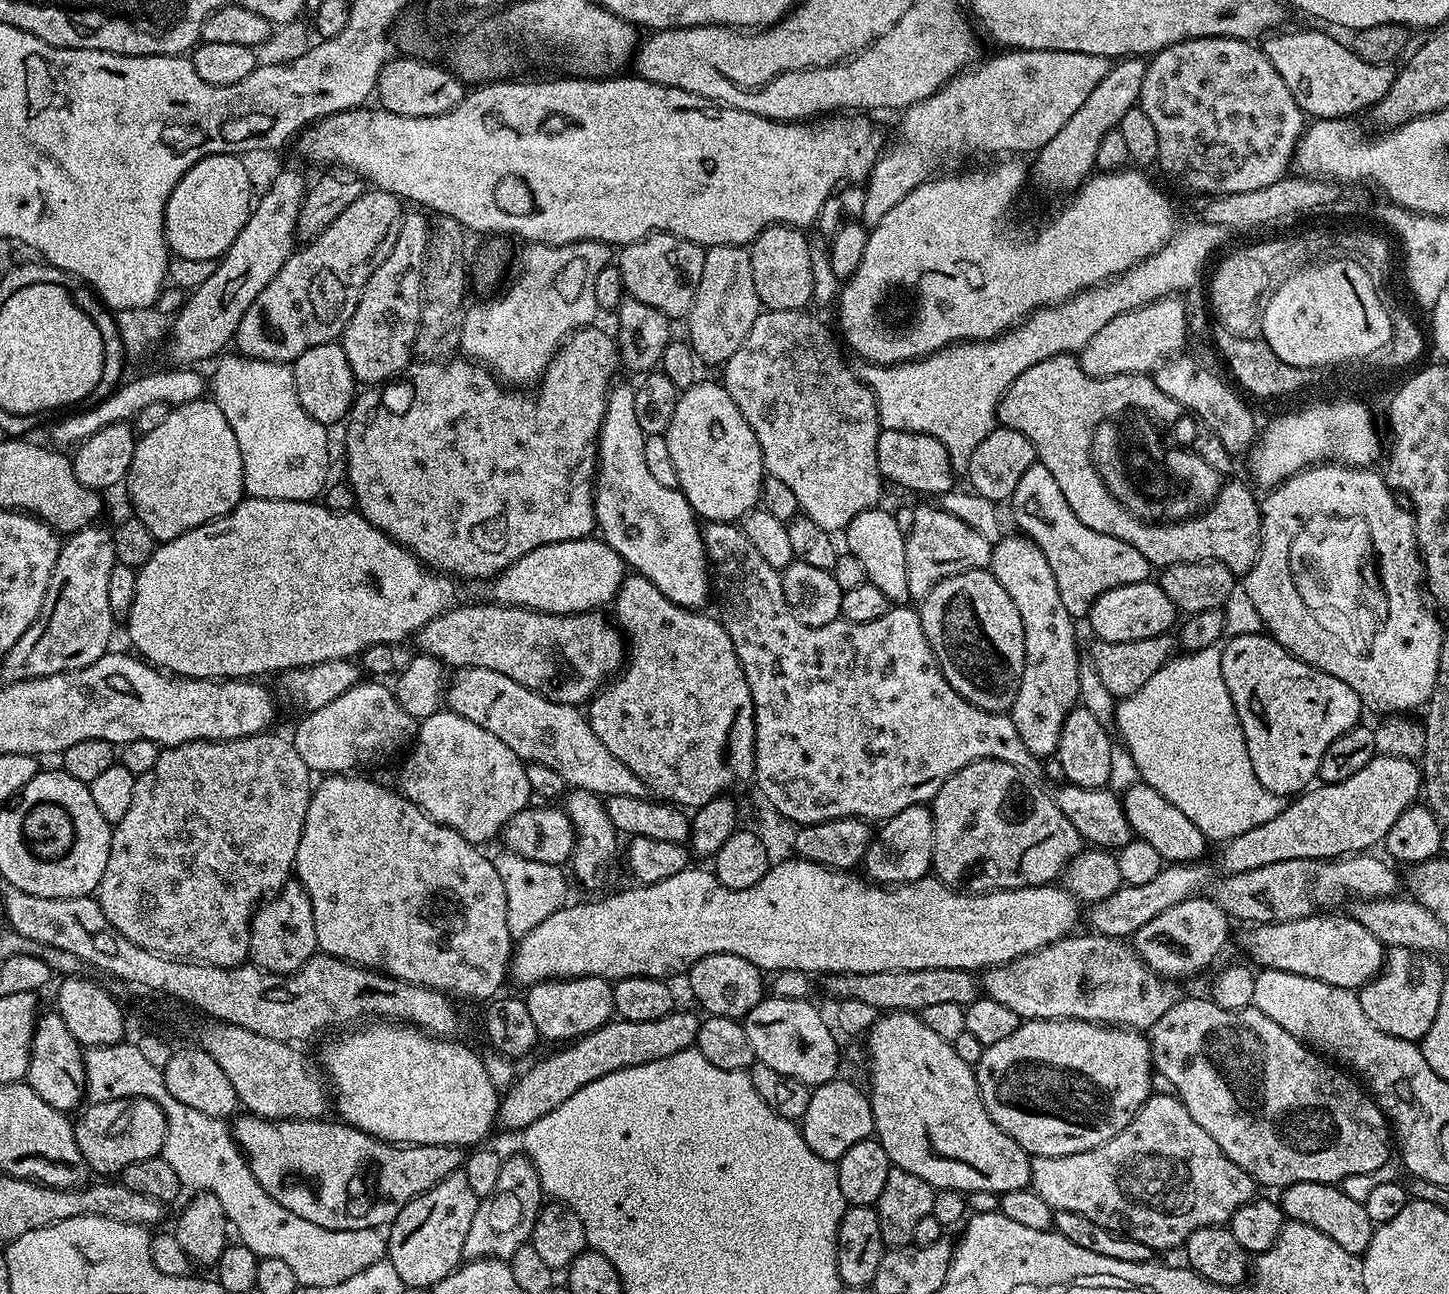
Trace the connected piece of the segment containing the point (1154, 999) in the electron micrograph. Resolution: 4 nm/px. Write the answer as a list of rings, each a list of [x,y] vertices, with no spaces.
[[[1069,934],[1058,942],[1019,956],[1009,964],[998,964],[983,973],[983,991],[994,1002],[1002,1002],[1002,1006],[1010,1006],[1014,1014],[1024,1020],[1088,1020],[1092,1024],[1107,1024],[1133,1030],[1151,1030],[1174,1006],[1178,999],[1175,983],[1161,978],[1145,964],[1144,959],[1136,953],[1131,943],[1115,936],[1076,936]]]

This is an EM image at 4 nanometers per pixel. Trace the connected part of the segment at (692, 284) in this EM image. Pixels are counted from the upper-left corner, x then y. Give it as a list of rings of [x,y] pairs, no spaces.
[[[653,232],[633,244],[623,245],[618,252],[618,263],[624,291],[631,299],[646,302],[646,306],[654,306],[654,310],[662,310],[670,318],[687,317],[694,306],[694,294],[698,294],[698,282],[702,282],[704,253],[701,245],[668,232]]]

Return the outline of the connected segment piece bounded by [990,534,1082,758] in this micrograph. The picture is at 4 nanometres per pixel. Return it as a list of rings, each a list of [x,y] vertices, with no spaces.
[[[1005,535],[993,543],[990,565],[998,586],[1002,586],[1014,606],[1018,606],[1024,631],[1024,673],[1010,715],[1014,730],[1018,730],[1032,756],[1055,757],[1062,726],[1080,698],[1078,666],[1082,653],[1076,645],[1077,621],[1058,594],[1058,582],[1054,582],[1054,570],[1050,570],[1046,554],[1027,536],[1015,535]]]

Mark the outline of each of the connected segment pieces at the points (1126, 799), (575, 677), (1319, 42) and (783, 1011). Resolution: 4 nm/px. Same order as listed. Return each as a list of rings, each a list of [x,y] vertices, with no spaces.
[[[1143,782],[1135,783],[1122,792],[1124,813],[1133,837],[1150,842],[1150,846],[1154,846],[1154,850],[1158,850],[1158,854],[1162,854],[1168,864],[1194,864],[1203,861],[1204,851],[1210,847],[1210,841],[1202,834],[1202,830],[1198,830],[1198,826],[1194,826],[1194,822],[1190,822],[1190,818],[1186,818],[1186,814],[1178,810],[1178,806],[1166,802],[1166,798],[1158,794],[1158,790]]]
[[[464,604],[442,613],[438,618],[426,622],[414,637],[419,651],[433,656],[445,666],[458,668],[485,668],[498,670],[514,682],[522,682],[535,692],[541,692],[546,699],[563,704],[583,705],[609,683],[623,669],[626,663],[626,640],[619,627],[604,614],[582,612],[578,616],[559,616],[535,612],[529,608],[512,608],[509,604]]]
[[[1304,28],[1301,32],[1284,31],[1273,31],[1262,47],[1274,70],[1282,74],[1282,82],[1286,82],[1290,94],[1294,94],[1294,102],[1298,102],[1309,117],[1322,120],[1352,118],[1357,115],[1355,112],[1377,104],[1390,90],[1397,74],[1393,65],[1362,62],[1347,43],[1339,44],[1334,37],[1312,28]]]
[[[768,994],[758,1002],[758,1006],[754,1006],[754,1010],[750,1010],[750,1014],[742,1017],[742,1023],[759,1063],[778,1070],[778,1074],[786,1074],[790,1078],[798,1078],[798,1082],[815,1086],[837,1079],[840,1048],[836,1045],[837,1033],[830,1024],[828,1029],[823,1014],[810,1001],[808,998],[795,1000]]]

